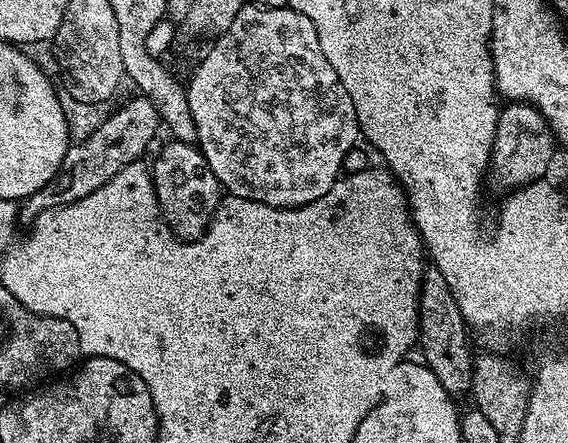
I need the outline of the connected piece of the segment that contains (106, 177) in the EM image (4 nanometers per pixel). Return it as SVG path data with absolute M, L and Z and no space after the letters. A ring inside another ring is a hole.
M134 96L124 104L120 110L115 110L88 138L83 138L79 143L68 145L65 160L61 160L61 168L57 168L57 176L45 184L33 196L22 199L21 218L24 223L30 224L44 214L47 210L54 210L65 206L69 202L80 202L89 192L97 192L101 184L109 184L121 168L140 161L143 153L151 146L155 133L161 130L157 108L148 98Z

